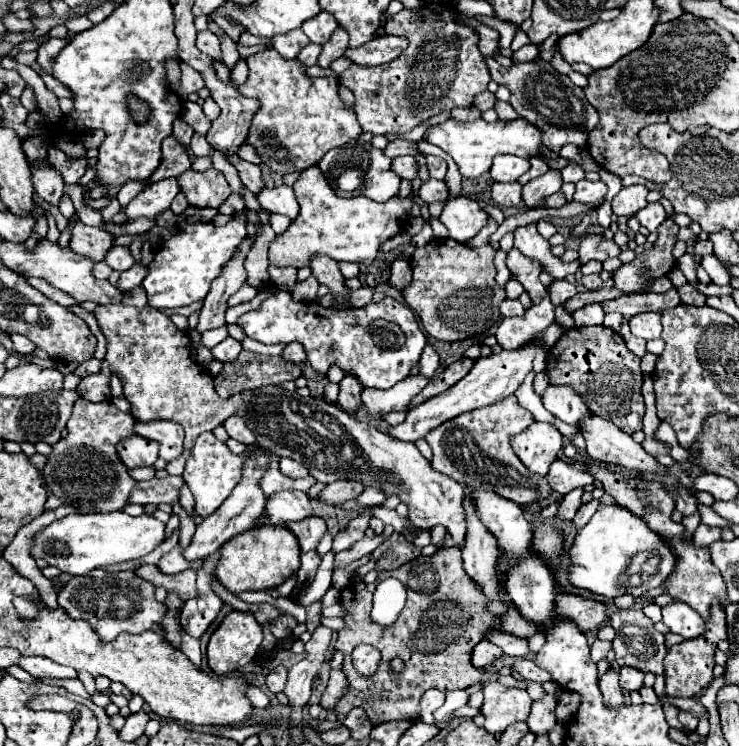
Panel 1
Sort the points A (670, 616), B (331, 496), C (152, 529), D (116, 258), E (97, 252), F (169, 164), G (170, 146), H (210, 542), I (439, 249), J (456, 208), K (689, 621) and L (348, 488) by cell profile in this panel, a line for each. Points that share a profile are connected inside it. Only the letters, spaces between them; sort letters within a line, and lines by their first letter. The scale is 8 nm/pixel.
A K
B L
C
D
E
F G
H
I
J

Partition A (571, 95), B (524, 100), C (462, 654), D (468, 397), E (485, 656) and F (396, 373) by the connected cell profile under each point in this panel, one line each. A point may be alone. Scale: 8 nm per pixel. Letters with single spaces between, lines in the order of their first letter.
A B
C
D
E
F

